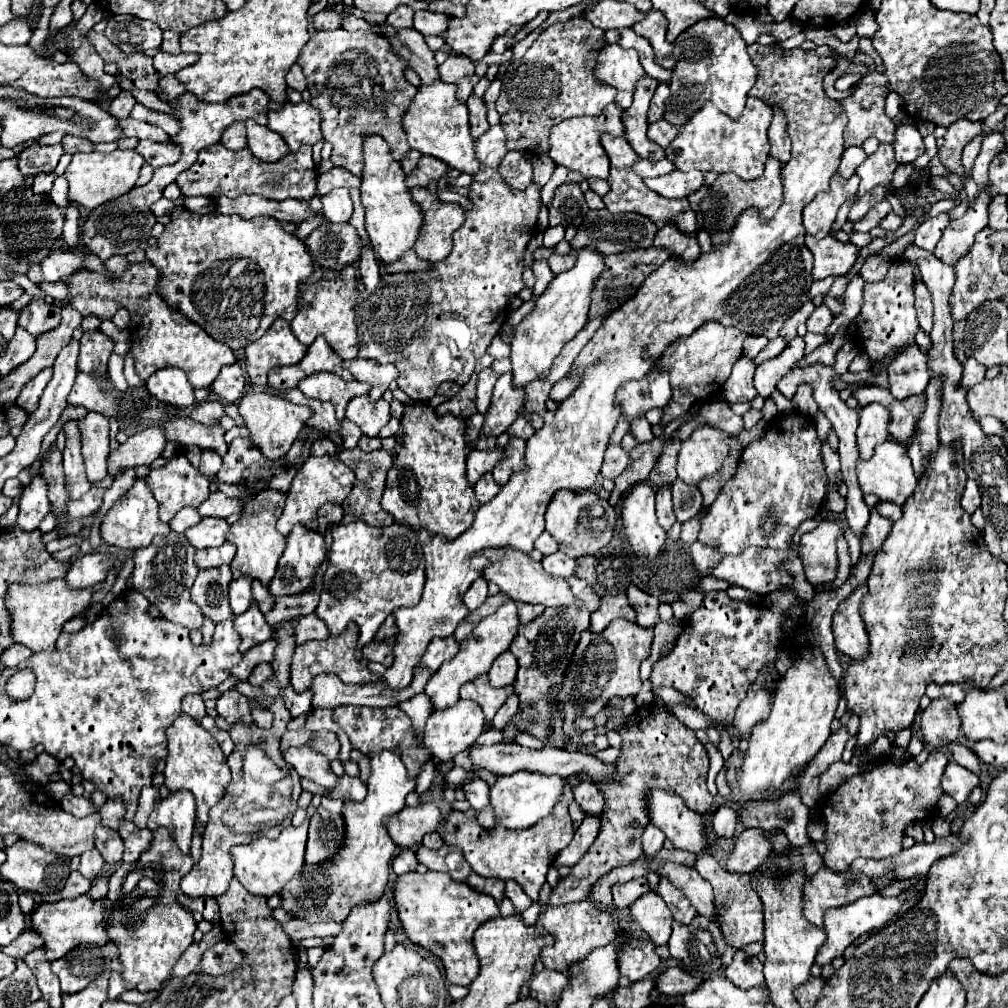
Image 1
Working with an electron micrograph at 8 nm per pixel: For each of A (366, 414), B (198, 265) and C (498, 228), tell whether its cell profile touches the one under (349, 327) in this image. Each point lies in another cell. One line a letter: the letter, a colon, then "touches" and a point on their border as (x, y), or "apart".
A: apart
B: touches (297, 292)
C: touches (355, 317)

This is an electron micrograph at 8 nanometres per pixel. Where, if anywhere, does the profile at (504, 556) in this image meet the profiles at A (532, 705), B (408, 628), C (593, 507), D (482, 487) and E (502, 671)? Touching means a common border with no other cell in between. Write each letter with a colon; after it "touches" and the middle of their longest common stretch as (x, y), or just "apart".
A: touches (572, 595)
B: touches (496, 547)
C: apart
D: apart
E: apart

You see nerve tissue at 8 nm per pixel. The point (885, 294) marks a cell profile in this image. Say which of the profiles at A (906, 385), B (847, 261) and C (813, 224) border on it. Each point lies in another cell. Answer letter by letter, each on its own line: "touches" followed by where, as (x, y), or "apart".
A: touches (898, 353)
B: apart
C: apart

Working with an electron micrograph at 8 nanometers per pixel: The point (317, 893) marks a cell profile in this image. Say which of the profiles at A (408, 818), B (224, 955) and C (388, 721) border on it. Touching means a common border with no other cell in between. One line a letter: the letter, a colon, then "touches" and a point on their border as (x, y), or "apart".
A: touches (385, 827)
B: apart
C: touches (400, 759)

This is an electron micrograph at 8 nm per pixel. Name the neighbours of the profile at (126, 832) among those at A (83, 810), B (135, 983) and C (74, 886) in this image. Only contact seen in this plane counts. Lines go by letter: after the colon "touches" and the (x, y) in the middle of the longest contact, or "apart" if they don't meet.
A: apart
B: touches (141, 853)
C: apart

